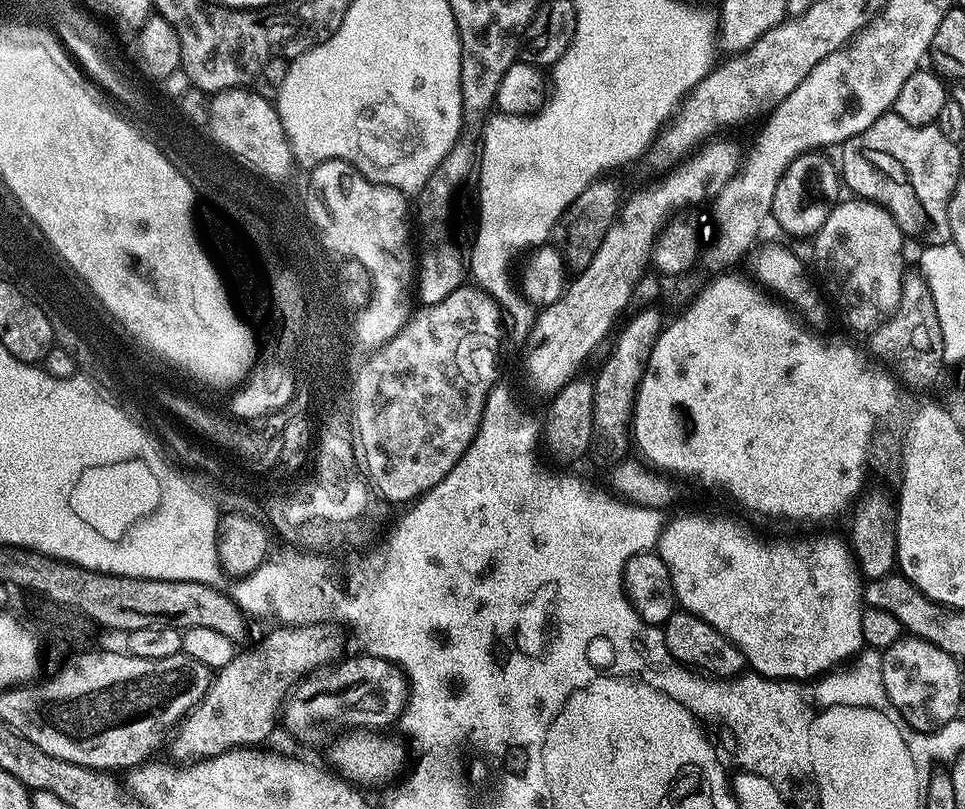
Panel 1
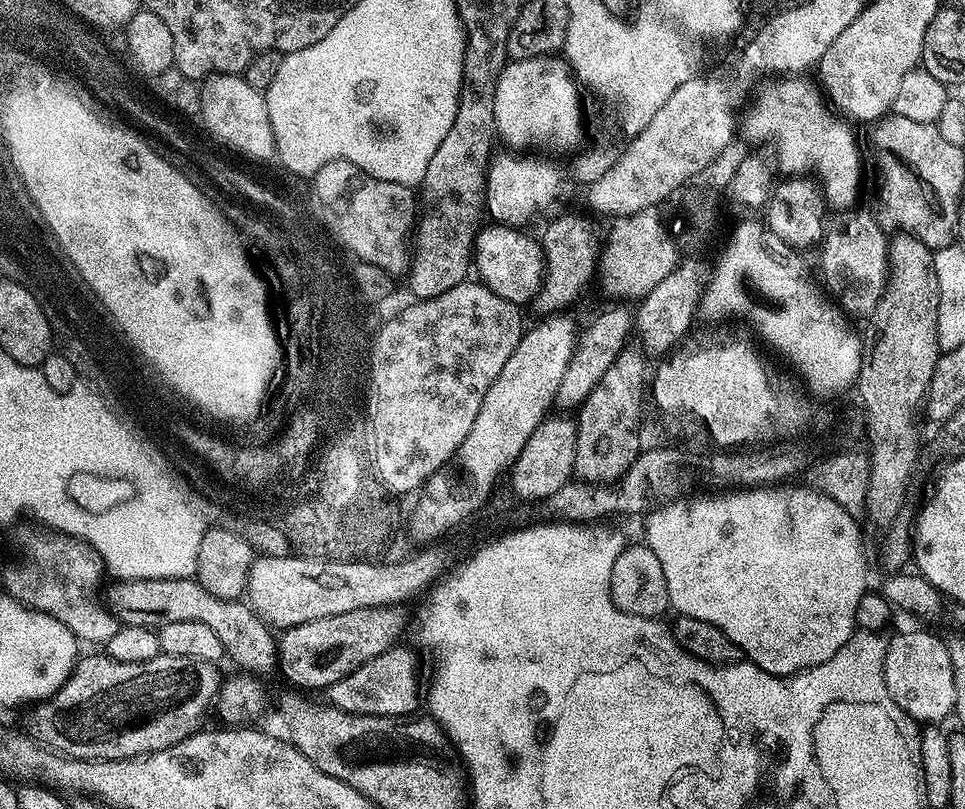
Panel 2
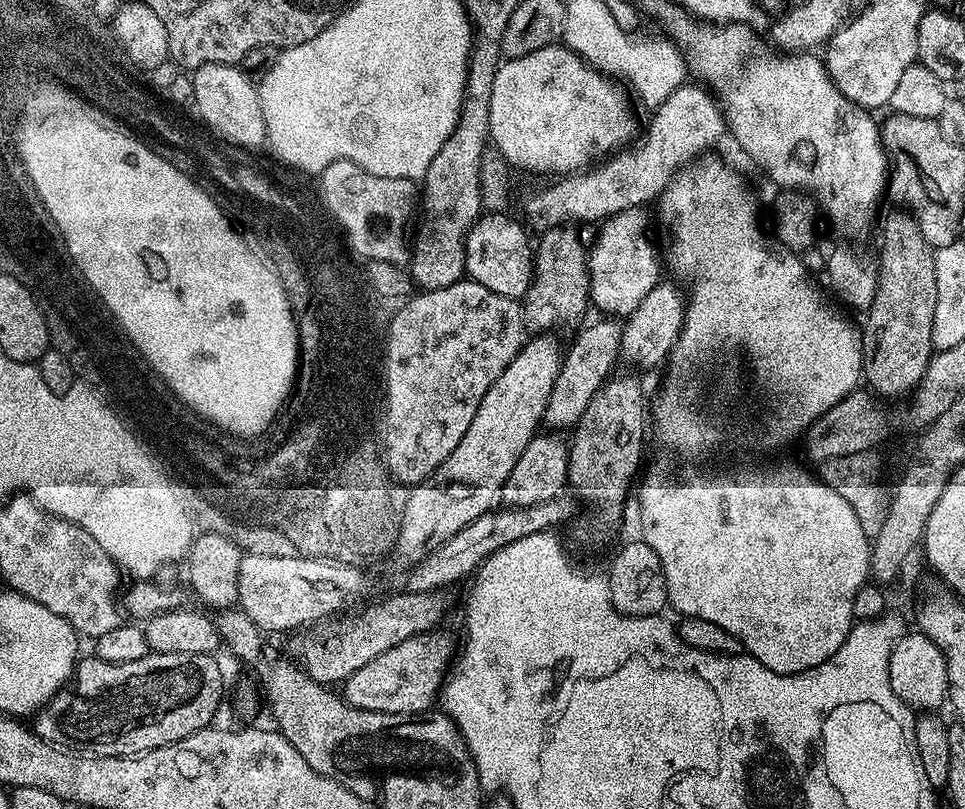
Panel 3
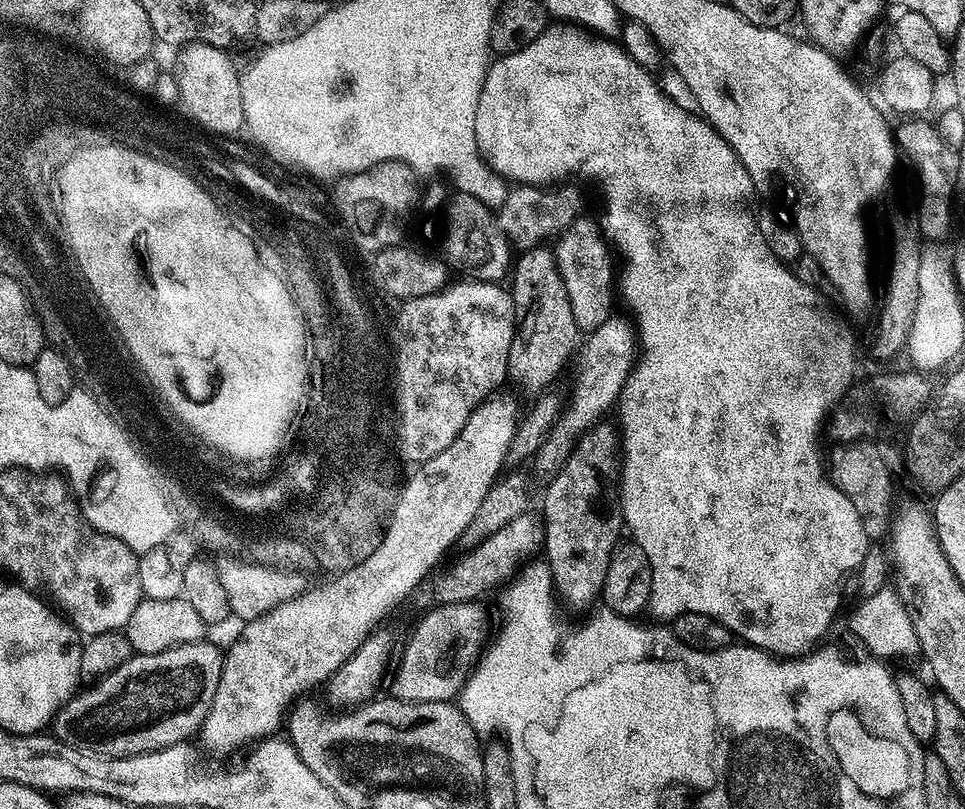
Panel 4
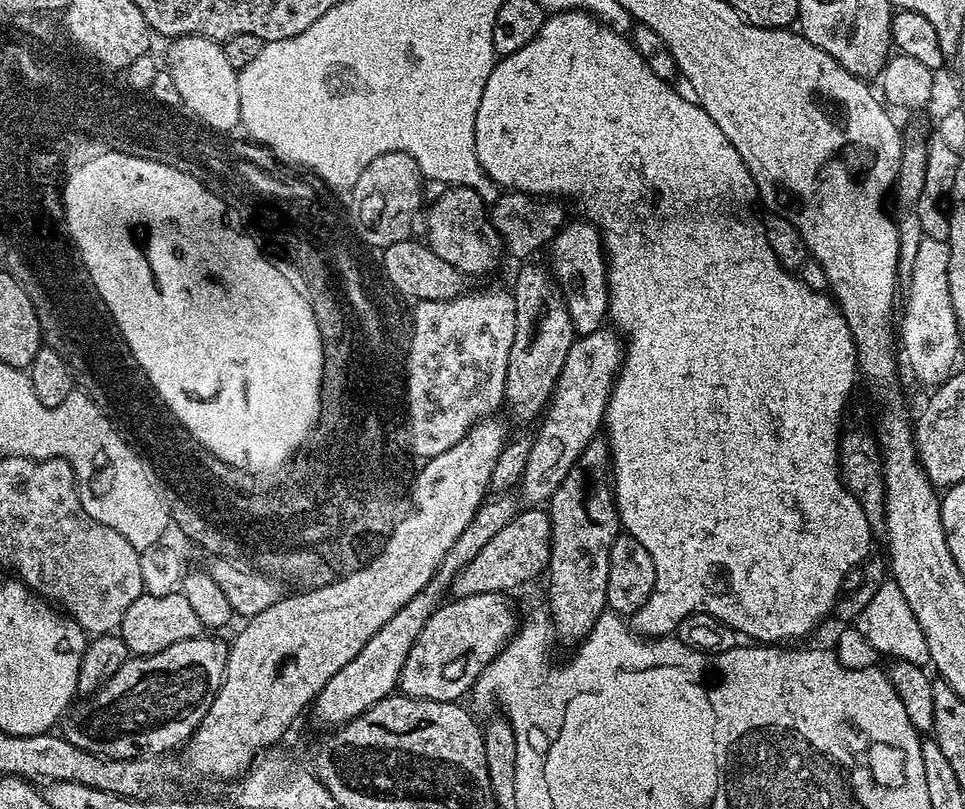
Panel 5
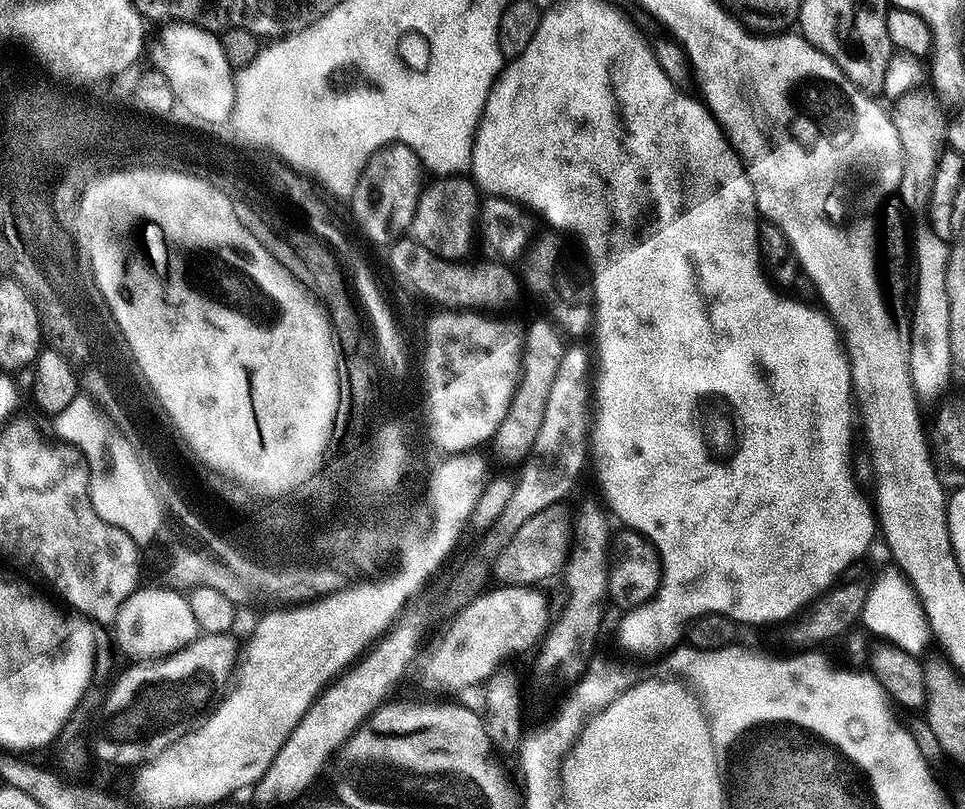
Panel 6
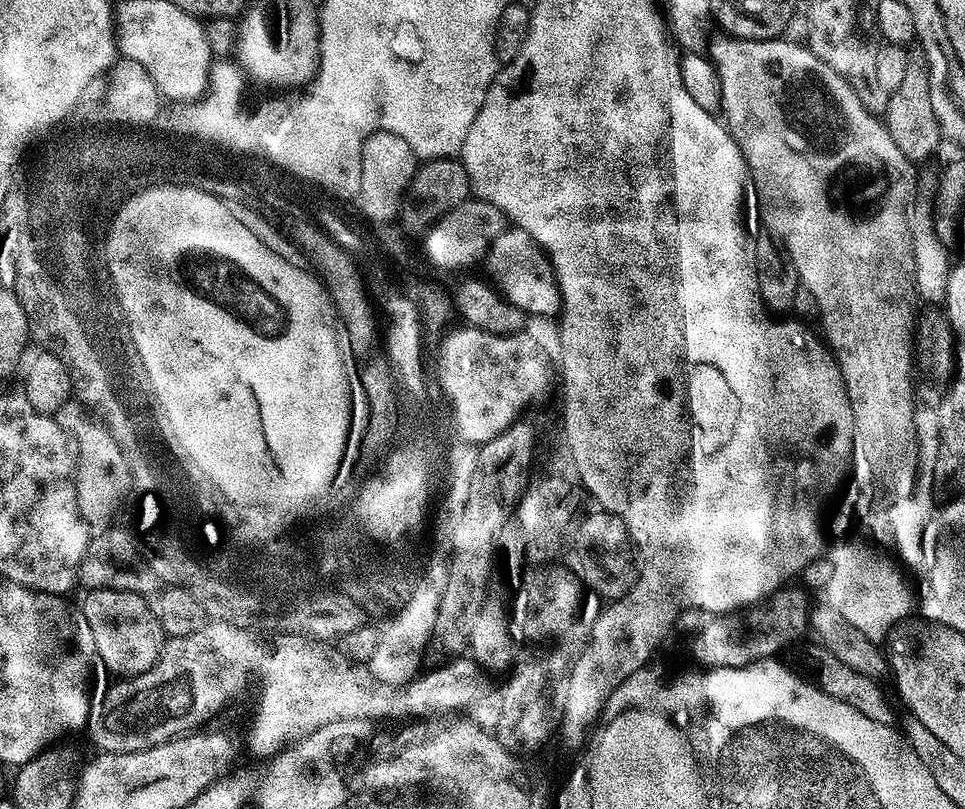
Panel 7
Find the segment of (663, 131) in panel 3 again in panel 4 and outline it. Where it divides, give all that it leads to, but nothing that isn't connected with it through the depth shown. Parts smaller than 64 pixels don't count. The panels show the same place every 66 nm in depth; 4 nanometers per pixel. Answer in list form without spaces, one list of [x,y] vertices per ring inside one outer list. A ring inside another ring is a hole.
[[[568,182],[563,186],[537,186],[521,184],[509,191],[504,204],[498,209],[498,221],[501,231],[517,249],[535,248],[559,237],[581,215],[584,200],[575,188],[575,183]]]

